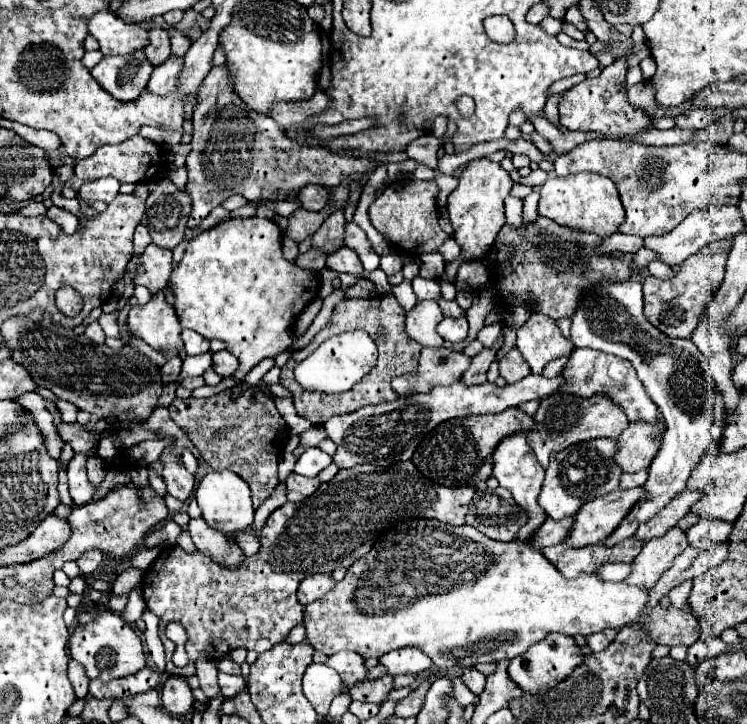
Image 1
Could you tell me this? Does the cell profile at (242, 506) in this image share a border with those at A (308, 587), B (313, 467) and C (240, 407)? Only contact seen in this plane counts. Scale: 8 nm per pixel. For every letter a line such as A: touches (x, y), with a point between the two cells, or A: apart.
A: apart
B: apart
C: touches (242, 479)

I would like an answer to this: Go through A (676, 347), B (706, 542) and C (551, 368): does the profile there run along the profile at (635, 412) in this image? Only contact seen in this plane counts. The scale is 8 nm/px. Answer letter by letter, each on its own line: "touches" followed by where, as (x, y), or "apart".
A: touches (632, 367)
B: apart
C: touches (564, 365)

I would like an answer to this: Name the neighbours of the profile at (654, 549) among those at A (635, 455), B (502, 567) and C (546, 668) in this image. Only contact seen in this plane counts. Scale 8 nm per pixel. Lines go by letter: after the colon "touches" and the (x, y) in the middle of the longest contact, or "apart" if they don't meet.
A: apart
B: touches (636, 586)
C: apart

